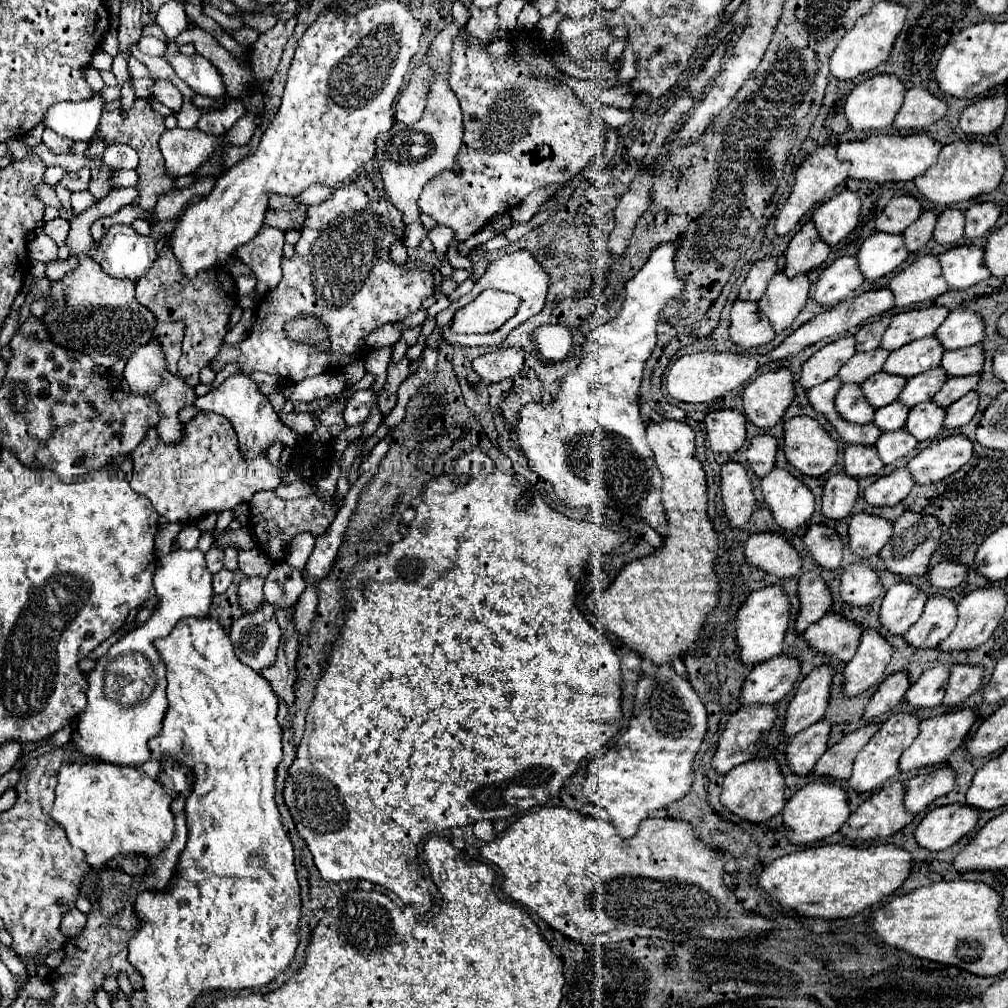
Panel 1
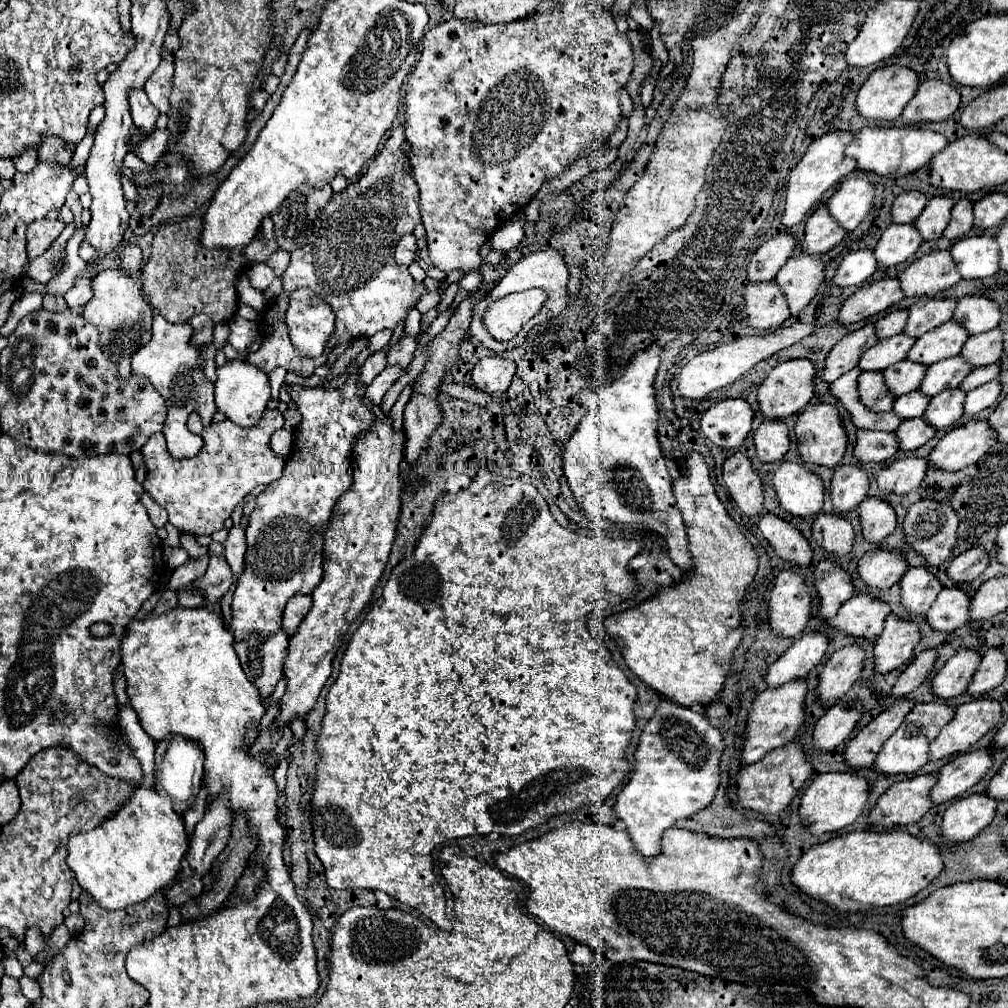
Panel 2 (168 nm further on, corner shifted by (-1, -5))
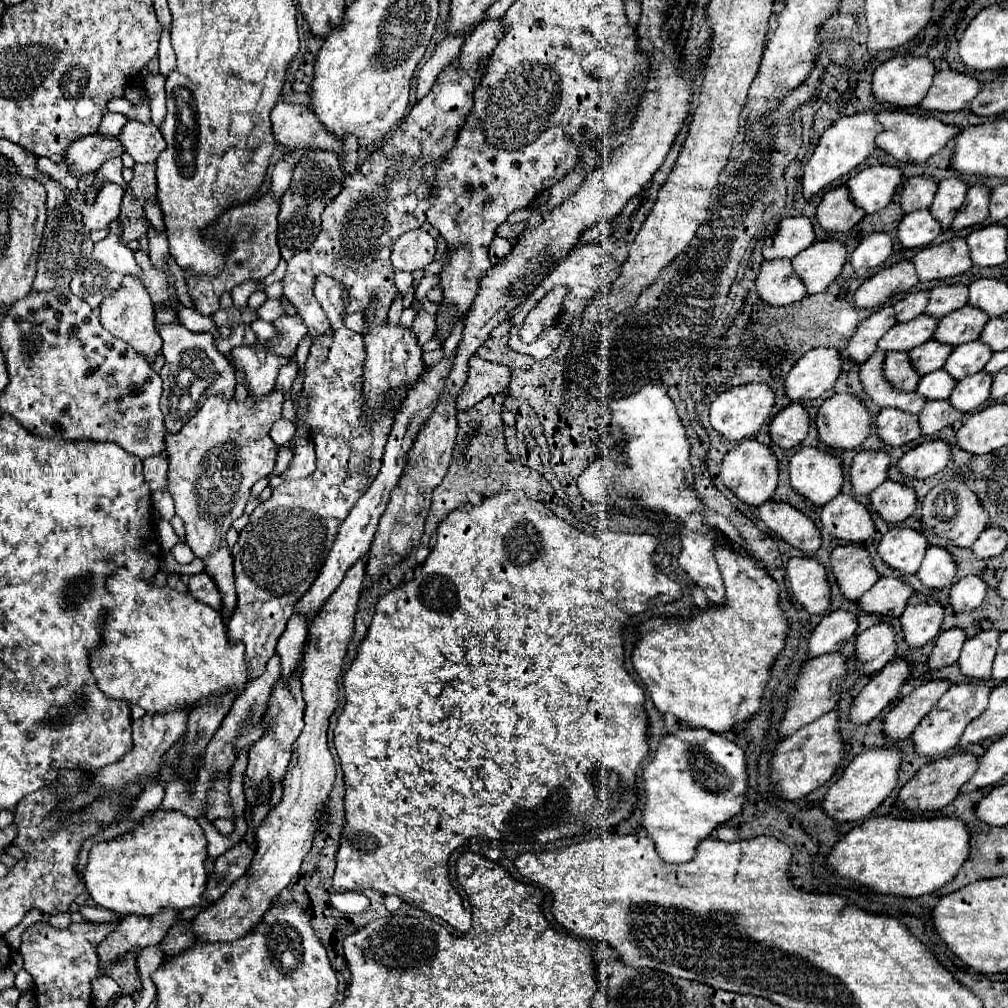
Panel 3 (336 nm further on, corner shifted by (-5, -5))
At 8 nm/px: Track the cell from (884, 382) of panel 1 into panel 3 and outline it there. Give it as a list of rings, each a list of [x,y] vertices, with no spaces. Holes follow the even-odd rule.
[[[925,342],[923,346],[917,346],[915,350],[909,352],[911,364],[915,366],[915,370],[919,372],[919,376],[925,376],[929,372],[935,372],[943,366],[943,362],[949,358],[951,354],[951,346],[947,344],[939,344],[939,342]]]

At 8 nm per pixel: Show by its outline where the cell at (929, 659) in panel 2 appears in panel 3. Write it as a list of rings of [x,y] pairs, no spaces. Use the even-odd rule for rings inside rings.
[[[951,628],[951,630],[941,632],[935,646],[933,646],[933,652],[927,660],[927,668],[939,670],[943,666],[955,664],[957,658],[959,658],[963,642],[965,642],[965,632],[959,630],[959,628]]]

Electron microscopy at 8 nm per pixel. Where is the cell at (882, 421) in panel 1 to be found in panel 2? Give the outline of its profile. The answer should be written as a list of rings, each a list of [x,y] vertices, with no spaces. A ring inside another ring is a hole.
[[[913,390],[909,394],[903,394],[895,400],[895,406],[893,410],[901,416],[901,418],[915,418],[915,416],[923,416],[927,406],[929,406],[929,400],[931,396],[923,394],[921,390]]]

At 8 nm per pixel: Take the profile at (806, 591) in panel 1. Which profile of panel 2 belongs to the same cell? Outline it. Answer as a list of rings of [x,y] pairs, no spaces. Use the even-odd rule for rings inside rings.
[[[829,558],[815,566],[815,588],[821,596],[821,618],[833,618],[837,610],[855,594],[851,574]]]

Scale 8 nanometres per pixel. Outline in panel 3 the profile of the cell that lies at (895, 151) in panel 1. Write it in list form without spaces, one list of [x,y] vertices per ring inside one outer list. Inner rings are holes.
[[[881,112],[877,116],[877,122],[883,126],[883,132],[877,134],[875,146],[885,150],[889,156],[893,156],[897,162],[925,162],[933,154],[937,154],[951,138],[957,136],[959,128],[943,124],[941,120],[935,118],[921,118],[905,112]]]

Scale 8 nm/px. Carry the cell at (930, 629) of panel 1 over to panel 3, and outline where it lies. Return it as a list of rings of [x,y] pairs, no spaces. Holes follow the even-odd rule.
[[[965,576],[961,578],[951,590],[949,590],[949,600],[953,612],[971,612],[979,608],[987,592],[987,584],[977,578],[977,576]]]

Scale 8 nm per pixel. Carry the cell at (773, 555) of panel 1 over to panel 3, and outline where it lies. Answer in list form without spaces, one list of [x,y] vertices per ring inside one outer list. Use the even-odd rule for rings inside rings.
[[[769,500],[759,506],[759,516],[771,532],[801,552],[813,554],[821,546],[821,532],[817,526],[791,504]]]

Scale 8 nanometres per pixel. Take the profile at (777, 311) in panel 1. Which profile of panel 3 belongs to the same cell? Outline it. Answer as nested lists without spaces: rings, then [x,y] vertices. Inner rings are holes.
[[[837,240],[813,242],[807,250],[799,252],[791,266],[799,280],[805,284],[807,294],[823,292],[841,272],[847,258],[847,250]]]

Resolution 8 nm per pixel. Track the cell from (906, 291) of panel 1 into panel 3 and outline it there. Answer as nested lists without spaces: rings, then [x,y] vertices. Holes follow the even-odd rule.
[[[955,238],[937,246],[927,246],[919,250],[913,258],[917,276],[921,282],[945,280],[965,274],[971,268],[969,248],[963,238]]]

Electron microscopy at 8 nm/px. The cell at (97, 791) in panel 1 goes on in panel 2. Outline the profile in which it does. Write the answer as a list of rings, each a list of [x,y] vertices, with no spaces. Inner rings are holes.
[[[137,788],[133,798],[127,804],[123,804],[117,816],[103,822],[95,830],[69,838],[67,866],[75,872],[79,886],[85,892],[89,892],[99,906],[107,910],[119,910],[151,898],[157,890],[173,886],[179,878],[181,862],[187,856],[187,850],[189,850],[189,834],[185,832],[183,818],[173,810],[171,798],[155,790]]]

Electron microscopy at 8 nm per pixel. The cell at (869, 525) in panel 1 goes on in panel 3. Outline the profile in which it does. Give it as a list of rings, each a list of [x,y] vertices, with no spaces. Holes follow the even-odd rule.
[[[885,480],[875,492],[871,492],[869,500],[875,514],[879,514],[887,524],[899,524],[907,520],[917,508],[915,490],[891,480]]]

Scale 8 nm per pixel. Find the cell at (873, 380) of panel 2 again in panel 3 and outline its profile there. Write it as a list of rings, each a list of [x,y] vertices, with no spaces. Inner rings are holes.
[[[889,352],[883,362],[883,374],[887,382],[899,392],[913,392],[921,380],[907,358],[907,352]]]

